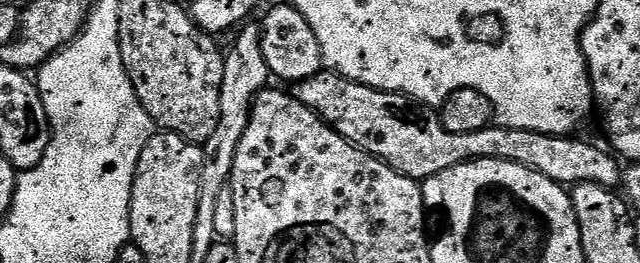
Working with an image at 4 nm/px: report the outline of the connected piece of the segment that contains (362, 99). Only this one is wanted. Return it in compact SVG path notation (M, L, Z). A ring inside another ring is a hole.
M320 72L304 82L294 83L293 93L305 108L309 108L322 122L327 122L345 140L369 152L389 164L397 172L416 180L426 180L437 176L437 172L445 172L445 168L453 168L457 164L472 162L478 158L493 160L509 160L513 164L525 164L525 168L541 172L541 176L549 176L559 186L574 188L580 182L604 186L607 190L615 190L621 182L621 162L613 156L610 149L602 150L579 136L566 134L542 134L529 132L525 128L505 128L492 124L481 128L481 132L449 132L441 124L438 113L422 102L417 102L405 94L390 94L388 90L378 90L360 82L343 78L334 72Z

